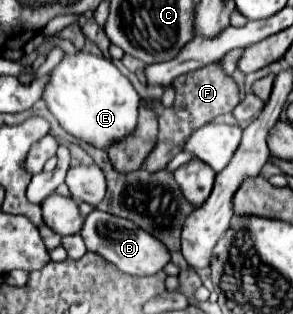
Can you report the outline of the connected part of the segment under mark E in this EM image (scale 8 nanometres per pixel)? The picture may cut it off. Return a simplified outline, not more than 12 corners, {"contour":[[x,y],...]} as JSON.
{"contour":[[64,53],[42,99],[68,133],[106,149],[140,95],[102,55]]}

